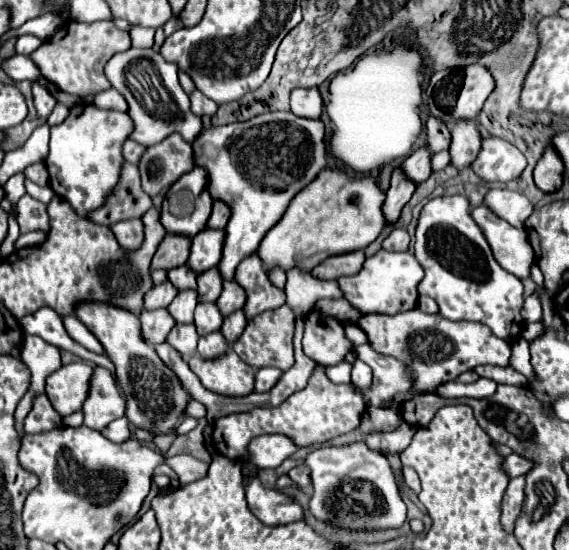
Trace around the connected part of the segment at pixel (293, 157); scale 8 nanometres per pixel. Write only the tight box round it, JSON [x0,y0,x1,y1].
[192,111,326,279]

